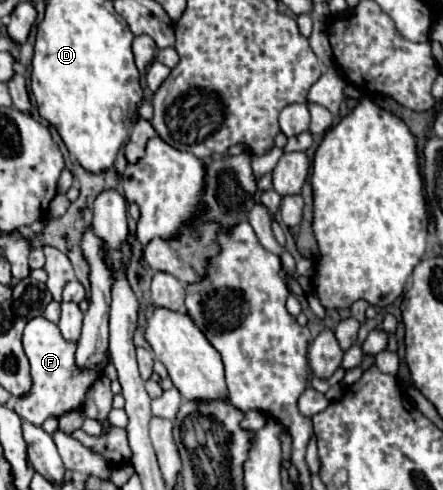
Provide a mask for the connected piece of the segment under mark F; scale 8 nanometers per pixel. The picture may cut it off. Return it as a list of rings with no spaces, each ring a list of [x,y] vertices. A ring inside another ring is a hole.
[[[44,316],[32,318],[26,328],[24,328],[24,352],[30,360],[30,374],[32,374],[32,388],[26,396],[20,396],[16,400],[16,414],[20,418],[24,418],[26,422],[34,424],[34,426],[42,426],[46,418],[54,416],[60,418],[66,412],[72,410],[82,410],[84,404],[84,396],[90,390],[90,386],[102,376],[106,364],[110,364],[110,358],[106,356],[96,368],[78,368],[74,362],[74,352],[76,352],[76,342],[64,340],[64,336],[60,334],[58,324],[46,320]]]

